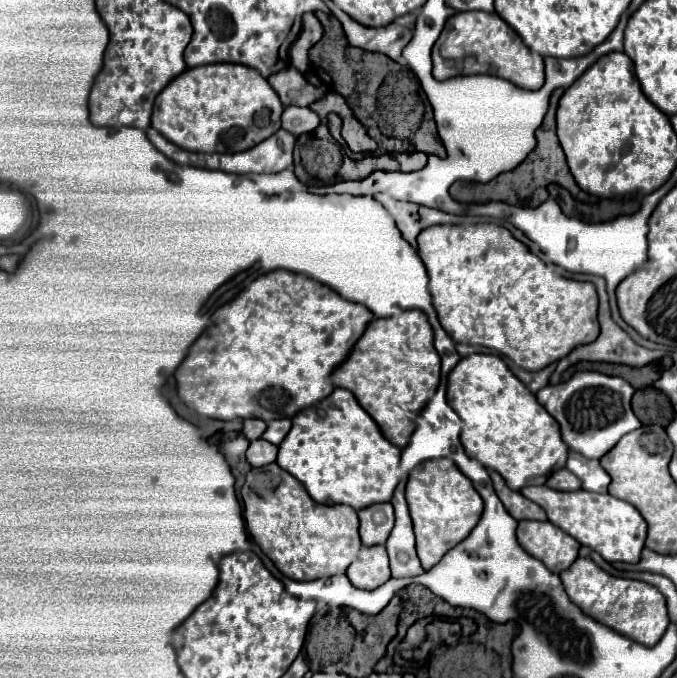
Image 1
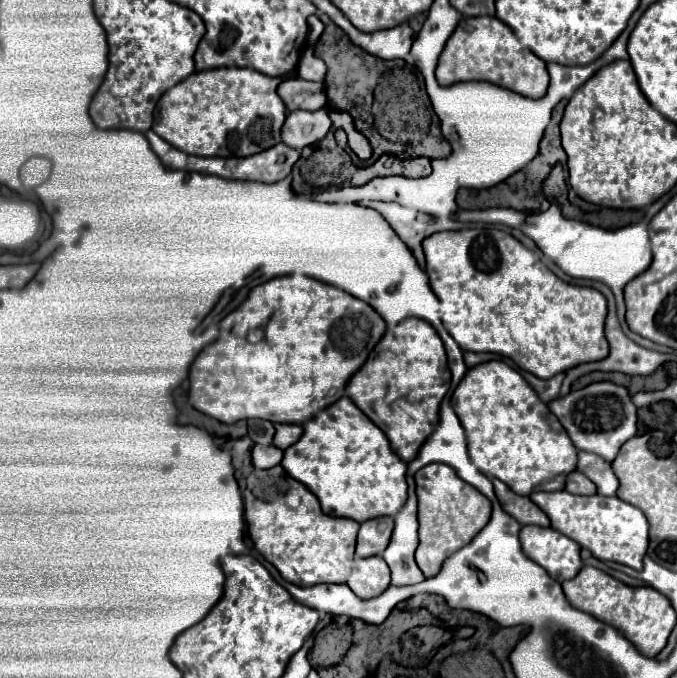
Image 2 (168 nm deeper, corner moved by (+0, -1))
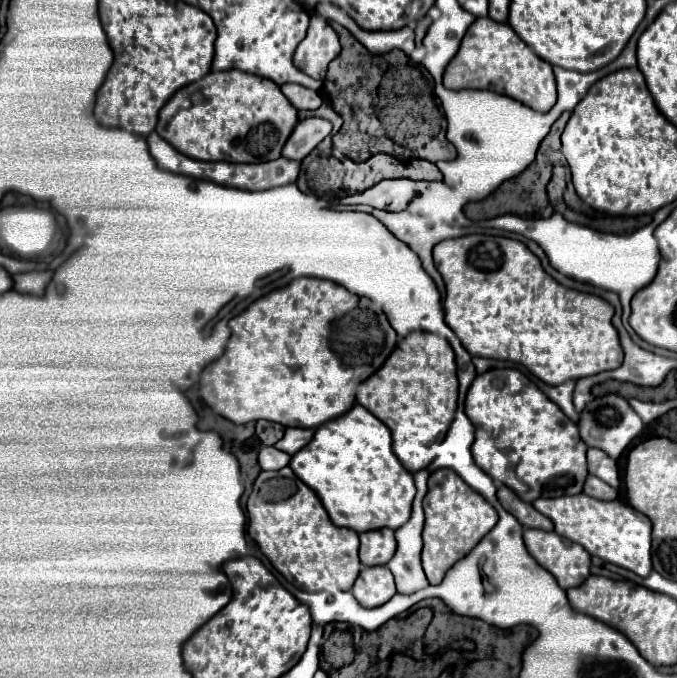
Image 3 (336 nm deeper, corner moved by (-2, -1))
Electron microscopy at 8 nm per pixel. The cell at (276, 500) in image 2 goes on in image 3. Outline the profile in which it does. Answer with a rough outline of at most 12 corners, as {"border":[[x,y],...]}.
{"border":[[290,467],[262,471],[248,535],[298,589],[350,591],[358,533]]}

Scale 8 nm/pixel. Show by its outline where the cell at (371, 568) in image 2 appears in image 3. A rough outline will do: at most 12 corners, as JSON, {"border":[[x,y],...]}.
{"border":[[386,565],[362,567],[352,595],[366,609],[396,595]]}

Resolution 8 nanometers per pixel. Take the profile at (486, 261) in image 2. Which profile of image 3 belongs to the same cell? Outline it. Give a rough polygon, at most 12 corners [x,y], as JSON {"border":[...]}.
{"border":[[446,239],[446,323],[548,385],[622,365],[614,307],[524,243]]}

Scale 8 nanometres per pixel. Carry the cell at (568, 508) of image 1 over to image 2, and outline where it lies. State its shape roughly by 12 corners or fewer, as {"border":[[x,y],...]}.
{"border":[[536,491],[552,529],[636,571],[648,521],[618,497]]}

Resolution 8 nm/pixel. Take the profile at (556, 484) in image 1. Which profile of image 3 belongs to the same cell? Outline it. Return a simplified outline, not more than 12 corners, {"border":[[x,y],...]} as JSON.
{"border":[[588,475],[584,493],[602,501],[614,501],[618,491]]}

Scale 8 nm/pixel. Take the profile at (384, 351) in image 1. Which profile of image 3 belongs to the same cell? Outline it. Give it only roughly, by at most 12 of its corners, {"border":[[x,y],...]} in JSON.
{"border":[[410,333],[356,401],[410,473],[458,407],[452,347]]}

